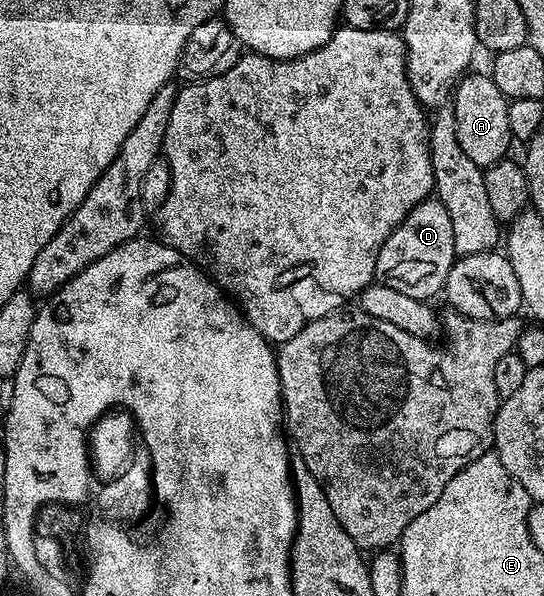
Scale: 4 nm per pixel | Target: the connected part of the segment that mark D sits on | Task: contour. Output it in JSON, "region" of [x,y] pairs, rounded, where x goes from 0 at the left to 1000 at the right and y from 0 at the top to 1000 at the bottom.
{"region":[[[803,331],[779,336],[743,371],[724,386],[721,398],[706,404],[699,424],[688,440],[688,460],[693,473],[713,478],[713,485],[728,485],[735,492],[744,492],[750,498],[765,498],[778,505],[796,503],[796,495],[814,487],[820,478],[820,466],[831,451],[836,438],[835,406],[831,404],[831,364],[824,364],[824,351]]]}

